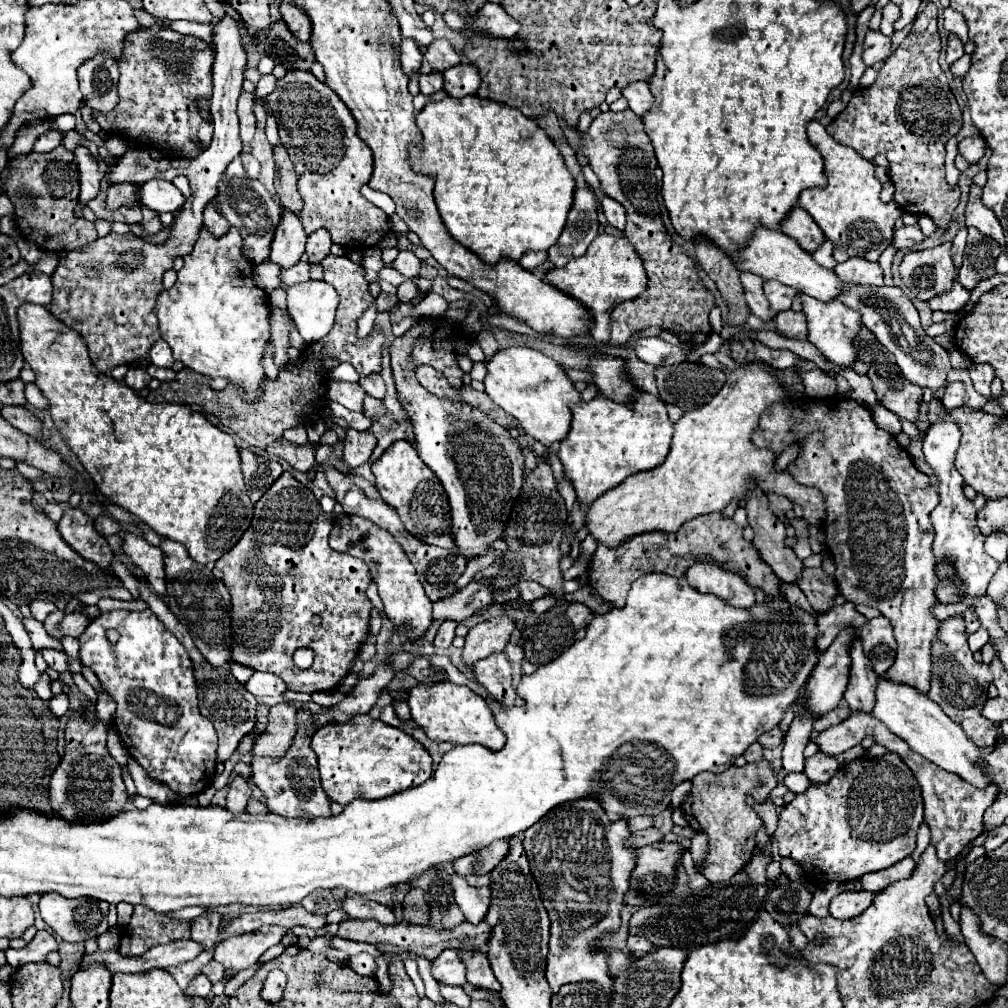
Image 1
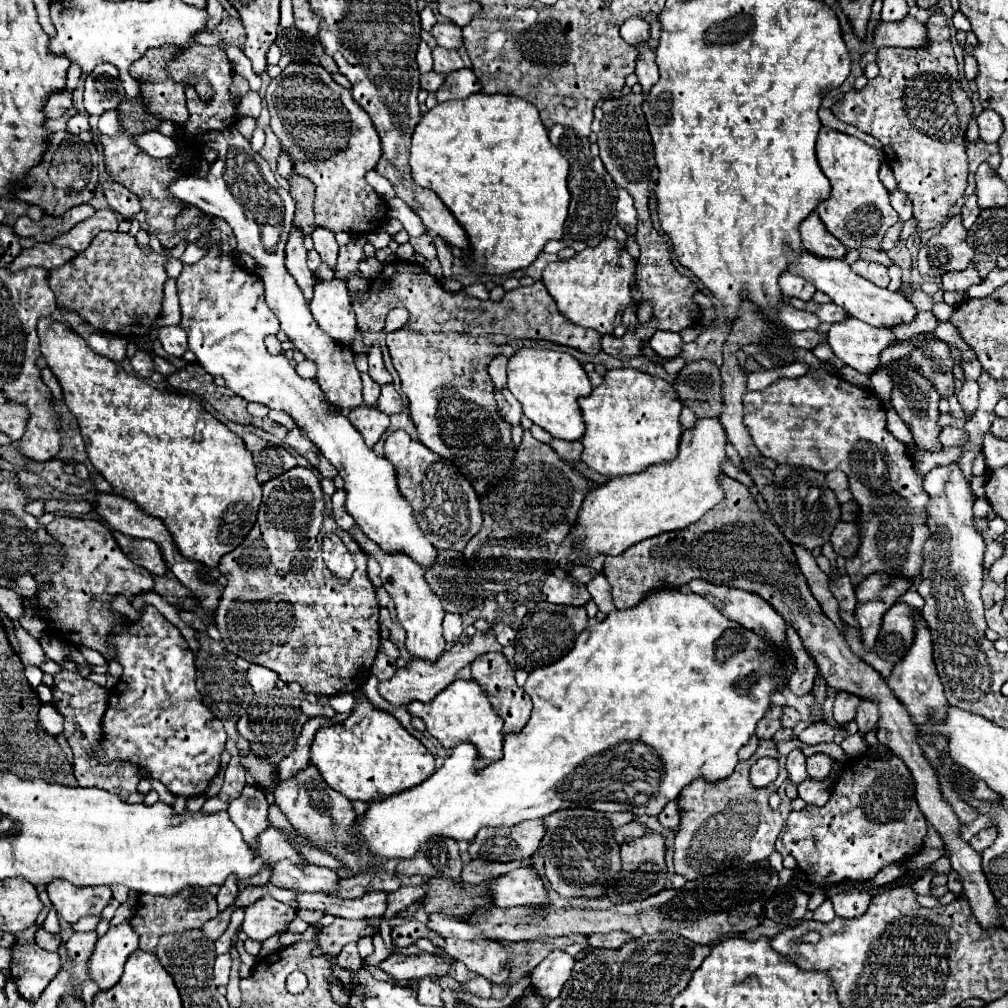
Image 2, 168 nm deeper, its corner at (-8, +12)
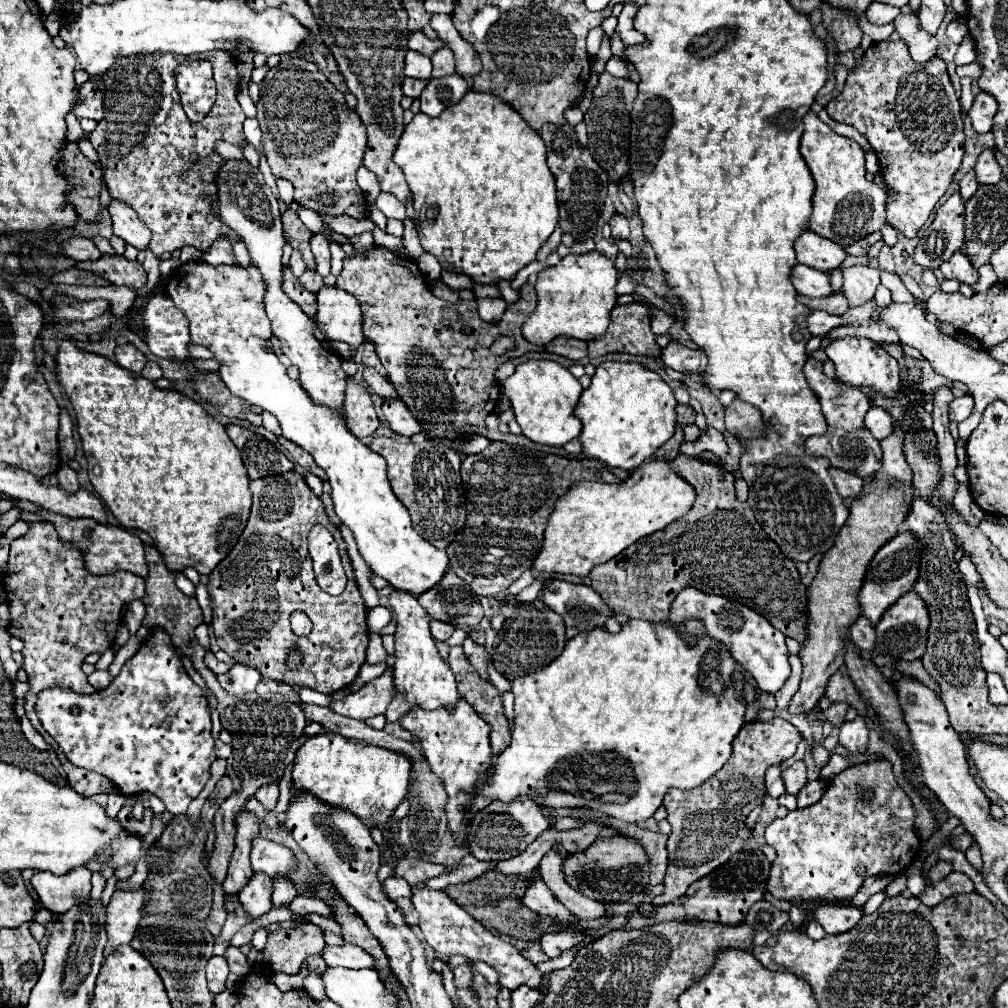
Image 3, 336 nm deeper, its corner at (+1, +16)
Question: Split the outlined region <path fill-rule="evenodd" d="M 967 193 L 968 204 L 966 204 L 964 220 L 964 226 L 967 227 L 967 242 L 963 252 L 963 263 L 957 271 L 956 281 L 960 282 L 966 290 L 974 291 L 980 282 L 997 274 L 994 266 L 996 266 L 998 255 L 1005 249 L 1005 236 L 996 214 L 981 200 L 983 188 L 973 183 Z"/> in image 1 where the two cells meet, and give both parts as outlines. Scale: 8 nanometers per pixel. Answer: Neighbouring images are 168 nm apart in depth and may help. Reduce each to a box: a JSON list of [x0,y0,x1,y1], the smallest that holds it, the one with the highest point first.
[[964,183,1005,249],[956,227,1004,291]]

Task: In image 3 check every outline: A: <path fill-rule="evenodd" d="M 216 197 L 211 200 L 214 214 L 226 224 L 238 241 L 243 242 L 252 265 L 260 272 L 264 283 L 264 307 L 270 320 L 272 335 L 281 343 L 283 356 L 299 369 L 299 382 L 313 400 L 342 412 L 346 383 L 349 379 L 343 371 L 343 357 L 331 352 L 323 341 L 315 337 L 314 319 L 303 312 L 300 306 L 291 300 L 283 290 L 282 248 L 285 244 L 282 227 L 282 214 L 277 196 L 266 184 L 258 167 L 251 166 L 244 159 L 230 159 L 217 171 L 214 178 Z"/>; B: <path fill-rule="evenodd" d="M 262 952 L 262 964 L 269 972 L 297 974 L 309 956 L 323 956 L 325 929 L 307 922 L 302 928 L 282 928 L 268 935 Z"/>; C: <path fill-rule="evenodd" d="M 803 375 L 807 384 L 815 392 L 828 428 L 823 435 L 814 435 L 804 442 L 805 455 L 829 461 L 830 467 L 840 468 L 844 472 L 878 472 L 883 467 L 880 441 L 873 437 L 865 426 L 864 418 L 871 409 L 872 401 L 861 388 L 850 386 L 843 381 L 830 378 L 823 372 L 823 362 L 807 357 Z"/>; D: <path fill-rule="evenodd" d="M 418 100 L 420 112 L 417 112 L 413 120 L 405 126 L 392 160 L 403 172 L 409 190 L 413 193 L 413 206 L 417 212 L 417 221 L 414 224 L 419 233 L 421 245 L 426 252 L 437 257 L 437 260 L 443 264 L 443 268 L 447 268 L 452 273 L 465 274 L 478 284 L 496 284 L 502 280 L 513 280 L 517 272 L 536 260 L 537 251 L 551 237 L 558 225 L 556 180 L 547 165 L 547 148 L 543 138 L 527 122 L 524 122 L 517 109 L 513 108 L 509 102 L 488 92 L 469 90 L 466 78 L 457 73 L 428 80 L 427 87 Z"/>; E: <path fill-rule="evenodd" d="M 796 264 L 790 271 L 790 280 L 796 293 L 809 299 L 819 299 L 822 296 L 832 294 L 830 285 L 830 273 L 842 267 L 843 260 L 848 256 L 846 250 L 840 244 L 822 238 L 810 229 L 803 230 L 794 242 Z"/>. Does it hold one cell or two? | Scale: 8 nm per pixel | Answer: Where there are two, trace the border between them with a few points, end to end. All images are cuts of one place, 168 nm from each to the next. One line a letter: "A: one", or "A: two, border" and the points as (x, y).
A: one
B: one
C: one
D: two, border (468, 89), (457, 103), (436, 116), (420, 111)
E: two, border (796, 263), (804, 263), (824, 271), (828, 275)

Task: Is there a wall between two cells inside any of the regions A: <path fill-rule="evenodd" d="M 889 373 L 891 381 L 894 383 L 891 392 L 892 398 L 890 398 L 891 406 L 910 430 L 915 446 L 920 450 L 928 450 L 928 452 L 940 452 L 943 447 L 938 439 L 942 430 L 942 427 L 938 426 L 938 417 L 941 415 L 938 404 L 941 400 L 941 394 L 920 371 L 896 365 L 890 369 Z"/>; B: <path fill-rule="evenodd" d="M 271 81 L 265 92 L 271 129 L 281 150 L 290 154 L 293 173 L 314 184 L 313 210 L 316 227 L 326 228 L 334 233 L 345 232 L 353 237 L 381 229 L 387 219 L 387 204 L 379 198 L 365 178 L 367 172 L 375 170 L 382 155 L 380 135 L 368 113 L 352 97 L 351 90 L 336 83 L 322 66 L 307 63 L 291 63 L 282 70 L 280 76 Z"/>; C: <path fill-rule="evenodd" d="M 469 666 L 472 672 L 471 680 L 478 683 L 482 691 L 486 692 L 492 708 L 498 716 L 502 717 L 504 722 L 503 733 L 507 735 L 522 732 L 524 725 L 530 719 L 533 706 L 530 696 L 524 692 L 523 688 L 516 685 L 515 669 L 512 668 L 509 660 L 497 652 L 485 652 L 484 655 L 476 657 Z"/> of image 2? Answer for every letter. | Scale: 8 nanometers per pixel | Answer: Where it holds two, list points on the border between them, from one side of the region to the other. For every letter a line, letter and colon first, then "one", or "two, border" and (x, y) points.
A: one
B: one
C: one

